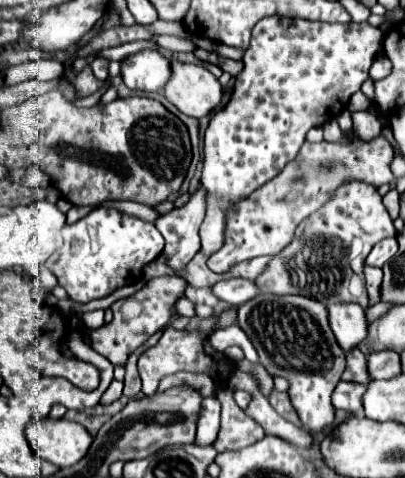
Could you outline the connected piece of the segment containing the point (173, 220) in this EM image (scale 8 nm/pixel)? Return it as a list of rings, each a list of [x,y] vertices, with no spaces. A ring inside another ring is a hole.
[[[199,184],[185,206],[171,210],[167,214],[159,214],[155,220],[157,230],[165,238],[163,254],[169,258],[169,266],[175,270],[183,270],[185,264],[197,254],[199,244],[199,226],[205,218],[205,188]]]

